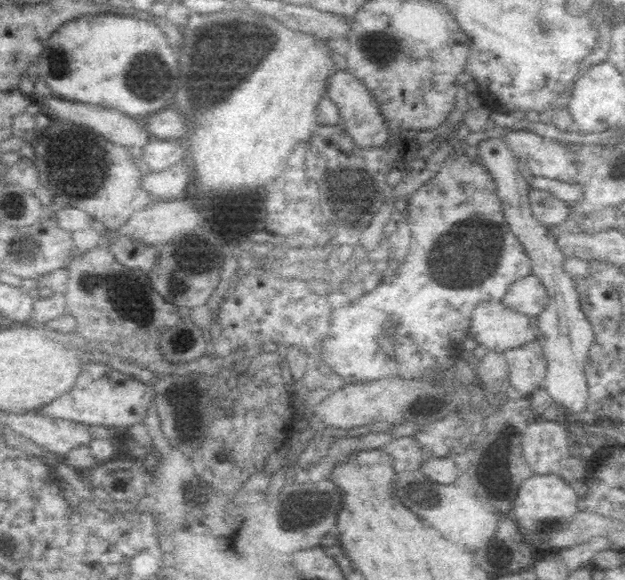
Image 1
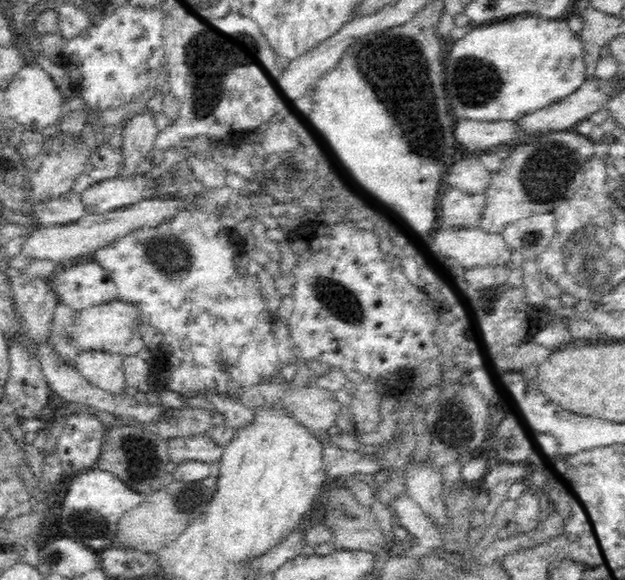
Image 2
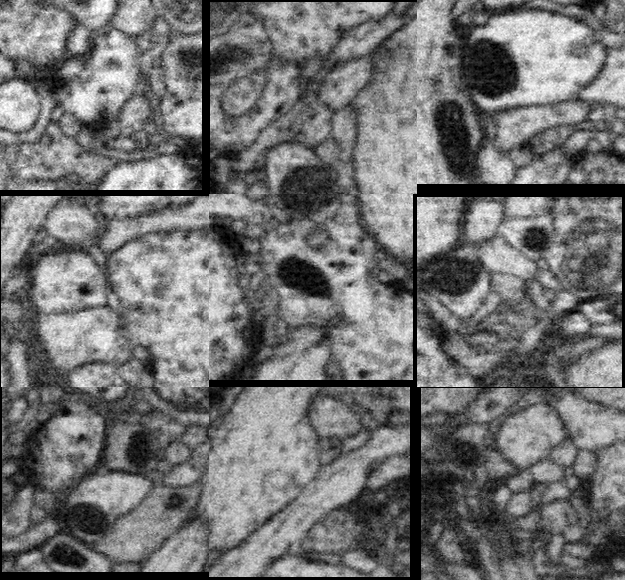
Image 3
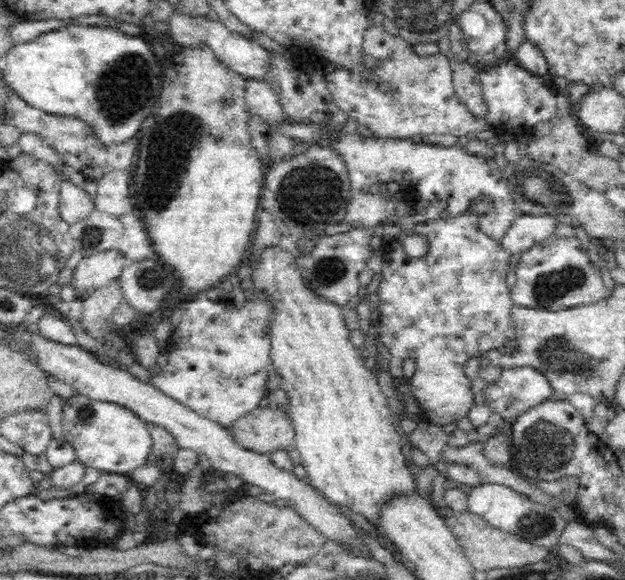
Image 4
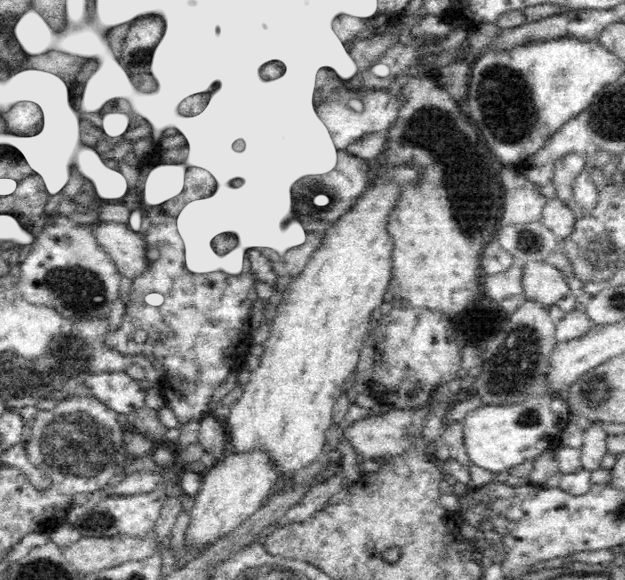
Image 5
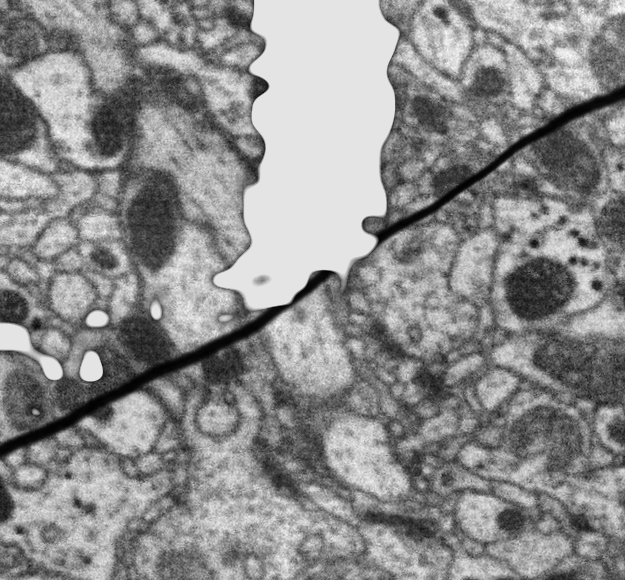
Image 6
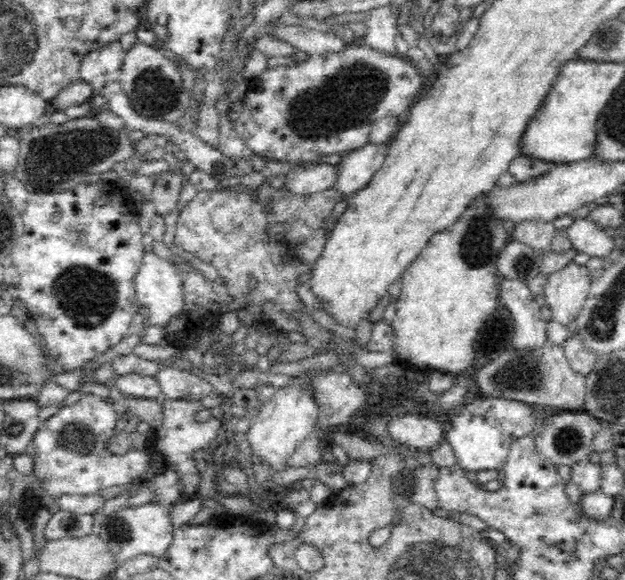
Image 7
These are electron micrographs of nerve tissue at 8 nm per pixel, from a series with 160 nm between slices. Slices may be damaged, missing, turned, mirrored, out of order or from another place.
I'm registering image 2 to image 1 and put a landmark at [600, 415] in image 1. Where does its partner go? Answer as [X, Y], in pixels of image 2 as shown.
[29, 411]

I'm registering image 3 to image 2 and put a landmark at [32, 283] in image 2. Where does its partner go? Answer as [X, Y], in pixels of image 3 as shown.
[28, 289]

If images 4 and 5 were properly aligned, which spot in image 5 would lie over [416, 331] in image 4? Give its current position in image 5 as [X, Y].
[208, 331]

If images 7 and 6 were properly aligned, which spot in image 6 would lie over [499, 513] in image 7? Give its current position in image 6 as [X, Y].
[119, 502]

